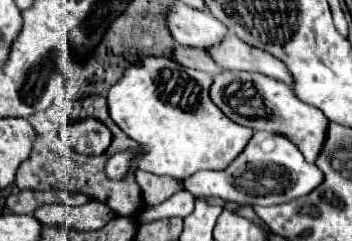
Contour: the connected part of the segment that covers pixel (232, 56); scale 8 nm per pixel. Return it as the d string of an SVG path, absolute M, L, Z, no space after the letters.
M228 34L218 46L210 48L210 54L226 70L258 72L294 86L294 76L290 76L290 70L286 68L286 64L282 64L282 60L278 60L276 56L270 56L262 48L254 48L238 40L238 36L234 34Z

